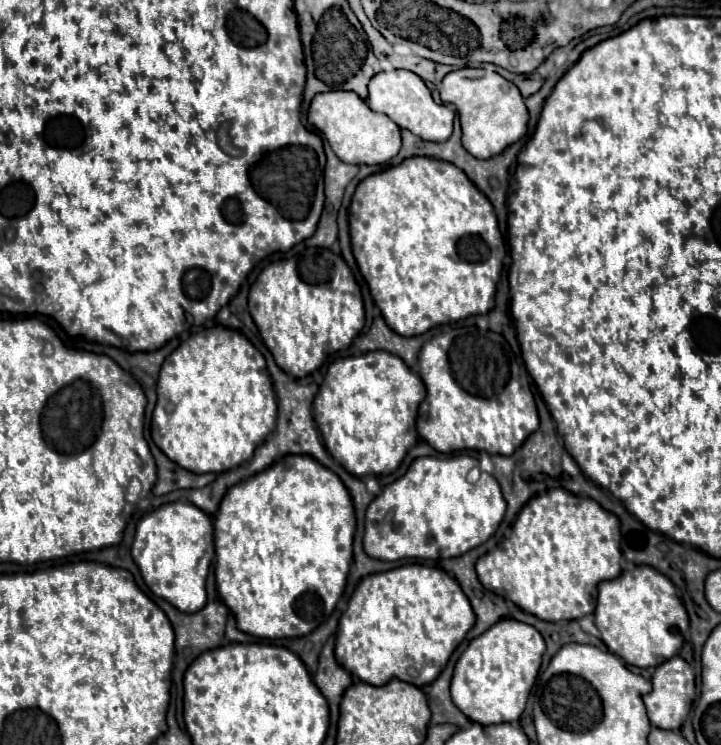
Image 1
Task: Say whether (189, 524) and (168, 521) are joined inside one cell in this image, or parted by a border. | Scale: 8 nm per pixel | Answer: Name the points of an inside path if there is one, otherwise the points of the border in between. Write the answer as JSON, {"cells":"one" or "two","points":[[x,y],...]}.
{"cells":"one","points":[[177,526]]}

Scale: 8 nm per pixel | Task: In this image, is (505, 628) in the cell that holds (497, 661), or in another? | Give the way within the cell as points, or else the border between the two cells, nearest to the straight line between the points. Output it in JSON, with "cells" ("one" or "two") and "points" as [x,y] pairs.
{"cells":"one","points":[[501,643]]}

